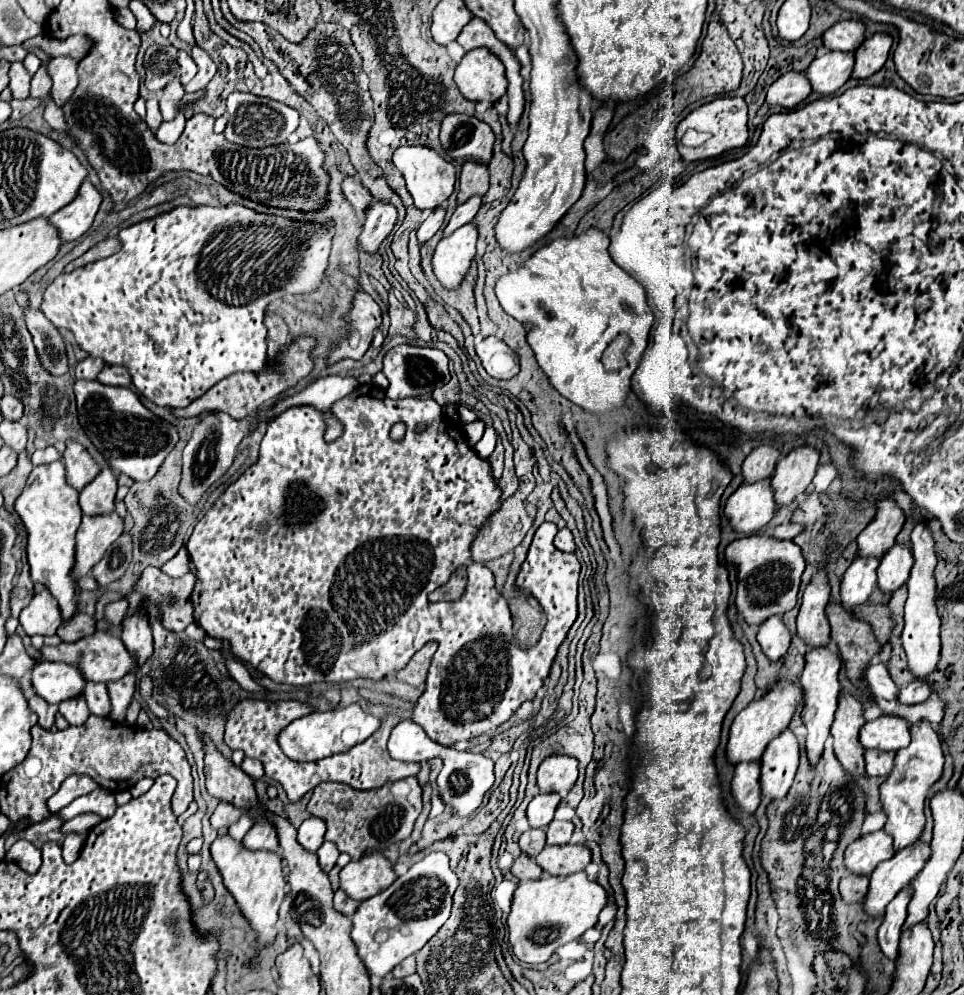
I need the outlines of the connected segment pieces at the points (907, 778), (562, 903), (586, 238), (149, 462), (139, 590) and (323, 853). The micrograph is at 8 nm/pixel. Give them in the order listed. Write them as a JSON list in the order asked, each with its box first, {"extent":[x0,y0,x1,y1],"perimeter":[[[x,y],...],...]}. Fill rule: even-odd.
[{"extent":[881,722,943,850],"perimeter":[[[923,722],[921,726],[911,726],[911,744],[897,752],[895,756],[895,768],[891,770],[889,778],[881,784],[881,802],[883,810],[887,812],[887,824],[883,830],[887,830],[893,836],[895,850],[903,850],[907,844],[913,844],[925,826],[925,796],[929,788],[941,778],[943,772],[943,750],[941,740],[931,724]]]},{"extent":[507,870,609,964],"perimeter":[[[583,870],[569,876],[547,876],[519,884],[513,894],[513,908],[507,916],[509,942],[515,956],[527,964],[547,962],[555,948],[579,938],[585,930],[597,924],[597,916],[607,898],[609,894],[603,890],[603,886],[599,886],[595,880],[589,880]],[[587,904],[589,920],[577,920],[577,916],[587,916]]]},{"extent":[495,228,655,414],"perimeter":[[[599,228],[555,238],[515,272],[501,276],[495,288],[503,310],[525,326],[527,342],[555,390],[593,414],[603,414],[623,404],[655,322],[655,314],[647,304],[647,290],[613,262],[607,246],[609,236]],[[621,332],[631,340],[625,350],[627,366],[607,372],[601,356]]]},{"extent":[75,380,179,482],"perimeter":[[[77,380],[75,398],[79,422],[83,422],[91,442],[101,450],[103,458],[115,472],[123,472],[135,482],[151,480],[179,442],[177,428],[147,410],[131,388],[105,386],[99,380]]]},{"extent":[127,568,195,632],"perimeter":[[[147,568],[135,590],[127,596],[129,608],[143,612],[143,598],[159,604],[163,612],[163,626],[173,632],[181,632],[193,622],[193,608],[189,602],[195,576],[189,572],[181,578],[171,578],[157,568]]]},{"extent":[317,842,339,872],"perimeter":[[[325,842],[319,850],[317,850],[317,856],[319,856],[319,866],[323,872],[329,872],[333,866],[335,866],[335,860],[339,856],[339,850],[333,842]]]}]

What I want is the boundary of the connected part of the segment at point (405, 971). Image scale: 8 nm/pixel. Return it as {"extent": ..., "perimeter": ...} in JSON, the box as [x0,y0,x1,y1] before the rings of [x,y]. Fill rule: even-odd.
{"extent":[393,956,415,978],"perimeter":[[[409,956],[407,960],[403,960],[403,964],[399,964],[393,970],[393,976],[397,976],[397,978],[405,978],[405,976],[411,976],[411,974],[415,974],[415,956]]]}

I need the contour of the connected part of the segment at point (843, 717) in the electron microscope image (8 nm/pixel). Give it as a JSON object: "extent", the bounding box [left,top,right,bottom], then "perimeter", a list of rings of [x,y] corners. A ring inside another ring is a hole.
{"extent":[831,690,865,774],"perimeter":[[[841,690],[837,712],[835,712],[835,722],[831,724],[831,736],[835,740],[833,742],[835,756],[849,774],[855,772],[857,766],[859,770],[863,770],[865,766],[865,760],[863,760],[865,748],[859,742],[859,730],[865,724],[863,710],[865,710],[863,702],[859,702],[849,692]]]}

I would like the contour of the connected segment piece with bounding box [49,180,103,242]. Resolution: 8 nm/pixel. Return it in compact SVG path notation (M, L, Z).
M85 180L79 188L77 200L67 204L65 208L61 208L49 218L51 224L59 230L63 242L77 240L91 228L101 200L103 200L101 192L93 186L93 182Z

